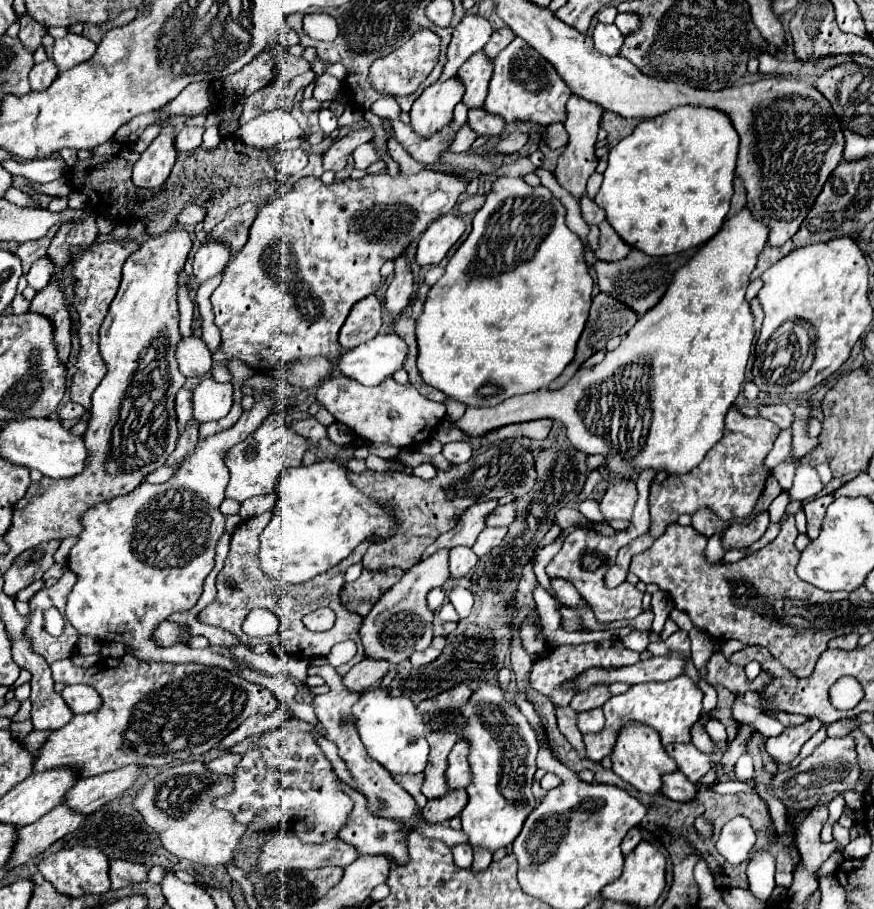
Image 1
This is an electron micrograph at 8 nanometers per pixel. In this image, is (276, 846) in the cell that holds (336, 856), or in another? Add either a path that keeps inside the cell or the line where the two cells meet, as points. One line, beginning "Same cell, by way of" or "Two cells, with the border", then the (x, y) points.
Same cell, by way of (306, 855)

